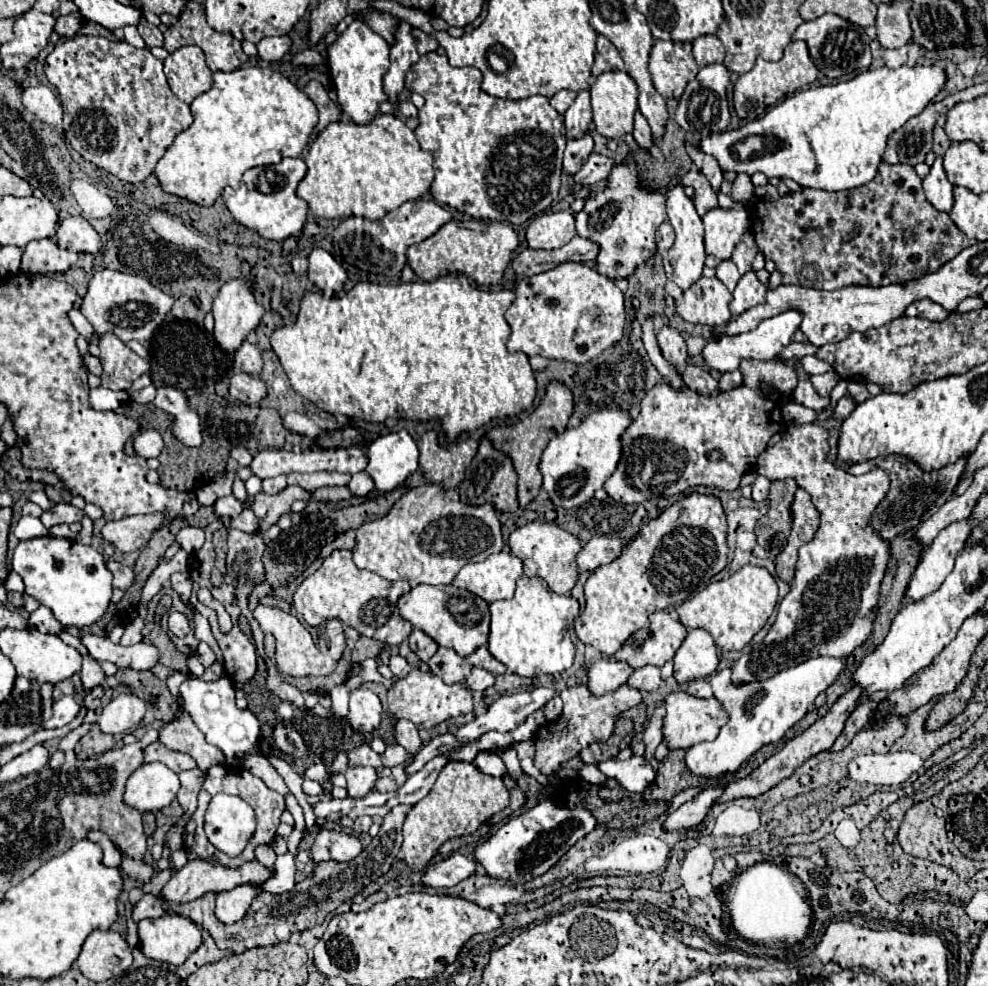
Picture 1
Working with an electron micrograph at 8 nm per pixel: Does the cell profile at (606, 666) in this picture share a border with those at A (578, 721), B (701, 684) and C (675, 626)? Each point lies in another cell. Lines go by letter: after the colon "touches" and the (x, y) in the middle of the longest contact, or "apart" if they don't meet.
A: touches (603, 693)
B: apart
C: touches (622, 661)

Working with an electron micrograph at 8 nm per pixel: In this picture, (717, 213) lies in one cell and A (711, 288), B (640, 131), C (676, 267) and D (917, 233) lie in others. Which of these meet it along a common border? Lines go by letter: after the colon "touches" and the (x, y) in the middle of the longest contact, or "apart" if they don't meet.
A: apart
B: apart
C: touches (703, 236)
D: touches (751, 220)

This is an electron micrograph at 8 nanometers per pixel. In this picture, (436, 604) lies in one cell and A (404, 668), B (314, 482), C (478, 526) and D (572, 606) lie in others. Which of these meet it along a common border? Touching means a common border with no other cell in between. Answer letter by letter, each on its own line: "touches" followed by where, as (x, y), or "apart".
A: apart
B: apart
C: touches (432, 584)
D: touches (489, 624)

